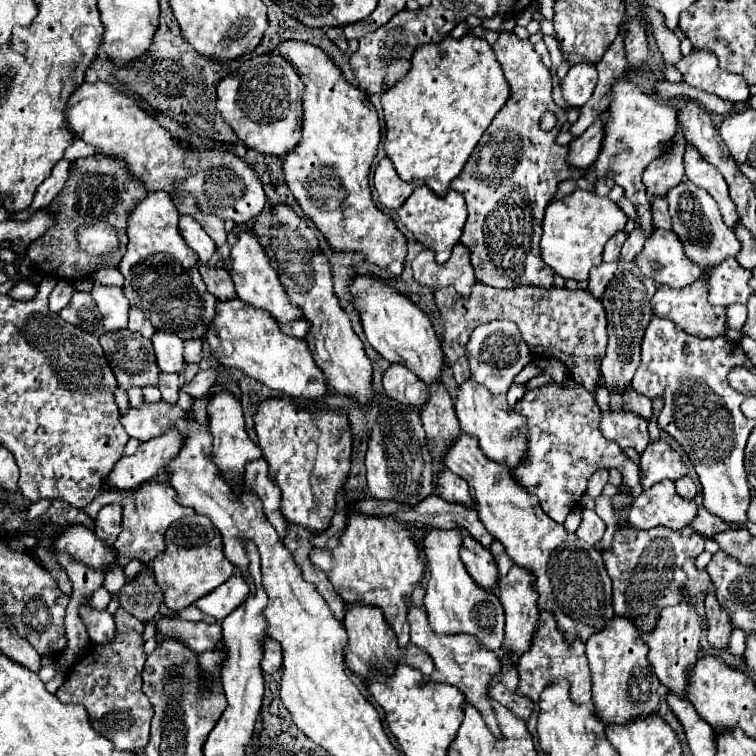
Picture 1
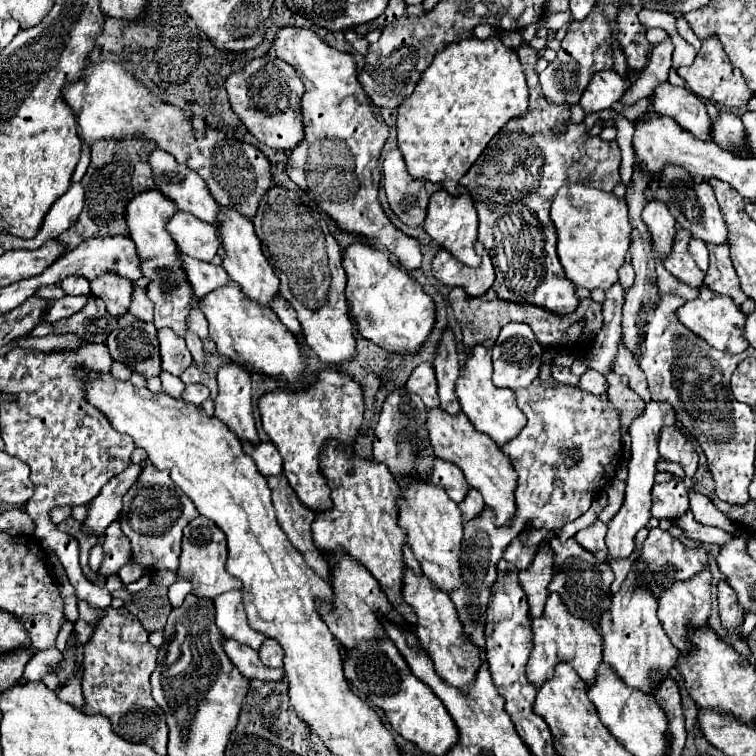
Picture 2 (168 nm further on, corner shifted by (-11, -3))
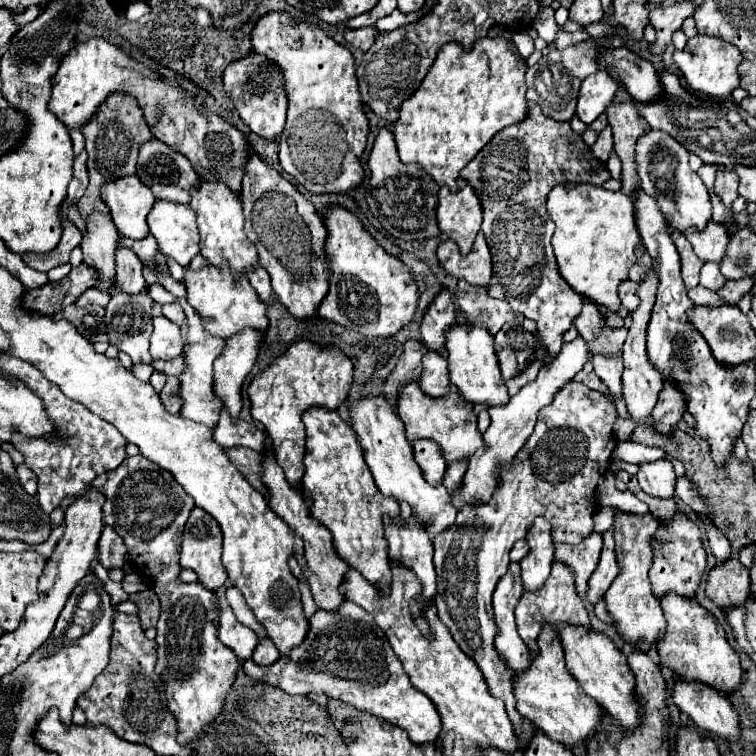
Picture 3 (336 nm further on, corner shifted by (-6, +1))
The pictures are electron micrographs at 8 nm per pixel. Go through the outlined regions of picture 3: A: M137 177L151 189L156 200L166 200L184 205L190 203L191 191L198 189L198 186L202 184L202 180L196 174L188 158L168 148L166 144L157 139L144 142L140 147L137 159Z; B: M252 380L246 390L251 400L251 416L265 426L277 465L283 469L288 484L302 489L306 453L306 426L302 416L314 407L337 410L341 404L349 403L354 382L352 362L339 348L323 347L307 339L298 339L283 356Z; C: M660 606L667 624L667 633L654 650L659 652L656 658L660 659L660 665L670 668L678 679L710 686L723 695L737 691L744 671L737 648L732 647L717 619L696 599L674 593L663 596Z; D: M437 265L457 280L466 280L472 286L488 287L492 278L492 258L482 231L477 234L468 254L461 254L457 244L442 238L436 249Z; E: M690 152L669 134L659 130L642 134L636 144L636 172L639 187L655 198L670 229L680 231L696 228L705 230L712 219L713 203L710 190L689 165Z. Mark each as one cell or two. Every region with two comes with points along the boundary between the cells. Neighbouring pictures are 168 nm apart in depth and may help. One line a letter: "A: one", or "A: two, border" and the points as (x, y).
A: one
B: one
C: one
D: one
E: one

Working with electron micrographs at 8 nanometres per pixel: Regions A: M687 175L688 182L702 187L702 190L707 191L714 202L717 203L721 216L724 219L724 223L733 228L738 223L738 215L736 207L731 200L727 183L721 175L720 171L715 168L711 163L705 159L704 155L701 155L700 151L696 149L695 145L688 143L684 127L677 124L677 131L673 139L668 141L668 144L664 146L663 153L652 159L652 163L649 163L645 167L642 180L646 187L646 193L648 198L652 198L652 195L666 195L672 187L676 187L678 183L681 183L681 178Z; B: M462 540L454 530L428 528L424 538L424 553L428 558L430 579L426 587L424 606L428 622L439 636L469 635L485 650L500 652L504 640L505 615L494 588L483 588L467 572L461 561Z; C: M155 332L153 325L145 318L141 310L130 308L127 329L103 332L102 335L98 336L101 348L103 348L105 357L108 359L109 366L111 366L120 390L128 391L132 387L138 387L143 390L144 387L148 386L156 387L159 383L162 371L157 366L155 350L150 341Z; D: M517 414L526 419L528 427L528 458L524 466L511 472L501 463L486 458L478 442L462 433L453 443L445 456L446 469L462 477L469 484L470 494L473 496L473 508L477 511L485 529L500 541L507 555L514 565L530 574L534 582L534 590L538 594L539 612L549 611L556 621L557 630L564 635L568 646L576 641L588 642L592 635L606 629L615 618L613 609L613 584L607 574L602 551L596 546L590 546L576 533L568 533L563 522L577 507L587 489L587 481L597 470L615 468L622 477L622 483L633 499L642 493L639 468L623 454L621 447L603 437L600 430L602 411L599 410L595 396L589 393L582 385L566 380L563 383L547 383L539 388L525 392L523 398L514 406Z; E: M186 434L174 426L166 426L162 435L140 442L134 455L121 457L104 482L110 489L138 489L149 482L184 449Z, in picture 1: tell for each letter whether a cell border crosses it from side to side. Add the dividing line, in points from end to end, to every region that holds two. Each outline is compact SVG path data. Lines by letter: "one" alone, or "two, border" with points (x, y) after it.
A: two, border (688, 143), (685, 146), (682, 157), (684, 174)
B: one
C: two, border (127, 328), (139, 334), (150, 339)
D: two, border (512, 472), (512, 476), (538, 499), (540, 507), (554, 521), (562, 524)
E: one

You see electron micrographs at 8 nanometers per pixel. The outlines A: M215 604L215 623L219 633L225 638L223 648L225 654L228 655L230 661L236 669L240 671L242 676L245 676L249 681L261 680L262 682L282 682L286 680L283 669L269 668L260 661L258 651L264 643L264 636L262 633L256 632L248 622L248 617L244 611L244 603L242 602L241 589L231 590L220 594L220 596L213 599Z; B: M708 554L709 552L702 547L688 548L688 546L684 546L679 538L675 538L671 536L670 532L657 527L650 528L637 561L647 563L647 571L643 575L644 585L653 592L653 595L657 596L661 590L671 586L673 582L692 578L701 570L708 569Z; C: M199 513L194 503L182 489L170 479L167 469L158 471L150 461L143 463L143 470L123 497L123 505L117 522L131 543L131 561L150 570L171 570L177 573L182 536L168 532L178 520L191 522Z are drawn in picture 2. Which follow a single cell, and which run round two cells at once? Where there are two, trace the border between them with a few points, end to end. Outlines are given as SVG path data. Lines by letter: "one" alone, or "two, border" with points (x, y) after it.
A: two, border (225, 639), (230, 638), (239, 641), (257, 651)
B: one
C: one

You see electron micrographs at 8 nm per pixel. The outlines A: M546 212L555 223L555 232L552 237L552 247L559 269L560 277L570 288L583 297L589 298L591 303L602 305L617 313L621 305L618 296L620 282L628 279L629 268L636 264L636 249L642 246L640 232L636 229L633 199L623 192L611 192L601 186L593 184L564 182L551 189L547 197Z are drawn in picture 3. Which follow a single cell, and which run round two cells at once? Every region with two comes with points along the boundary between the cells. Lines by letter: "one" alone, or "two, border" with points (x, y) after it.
A: one

